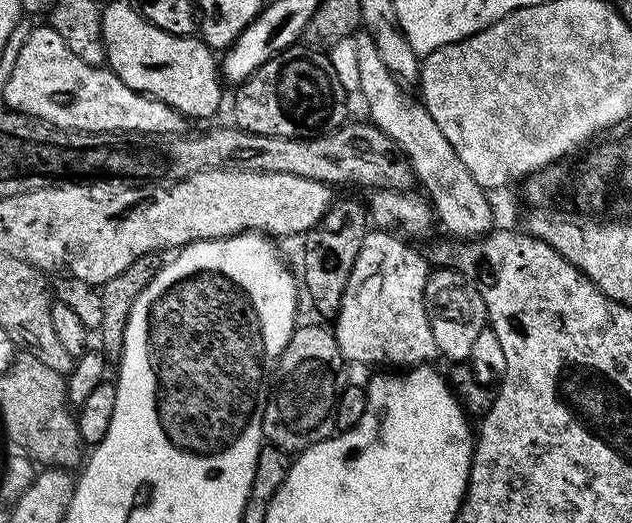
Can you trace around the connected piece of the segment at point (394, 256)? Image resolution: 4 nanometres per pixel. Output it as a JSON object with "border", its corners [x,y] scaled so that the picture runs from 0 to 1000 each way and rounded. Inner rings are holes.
{"border":[[[603,436],[587,438],[576,451],[576,467],[570,467],[570,489],[563,489],[563,505],[557,505],[557,528],[551,528],[551,551],[544,551],[544,566],[538,574],[535,604],[525,616],[528,648],[549,694],[574,692],[579,700],[598,700],[592,704],[653,704],[679,694],[682,690],[680,683],[688,683],[693,677],[690,650],[684,650],[684,620],[677,620],[677,597],[671,574],[677,501],[674,509],[672,497],[647,468],[652,470],[647,461],[638,459],[628,446],[612,444]]]}

